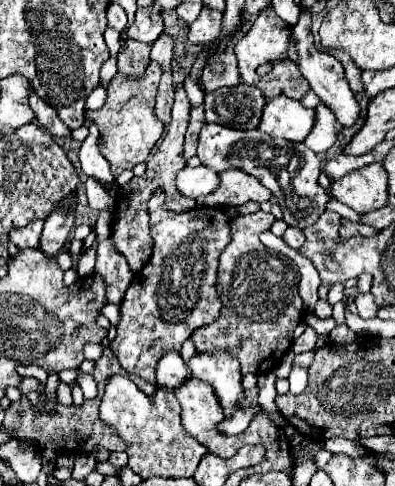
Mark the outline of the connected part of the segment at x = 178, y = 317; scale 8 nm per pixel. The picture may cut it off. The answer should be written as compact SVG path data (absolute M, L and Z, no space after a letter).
M157 190L149 200L151 216L151 238L153 238L153 256L151 260L133 276L131 286L121 304L121 322L117 324L117 336L109 342L111 352L117 356L121 368L133 376L155 382L155 364L161 354L175 350L179 352L183 342L191 332L203 324L211 324L219 318L221 302L215 292L217 278L217 258L221 250L229 244L229 218L223 208L195 208L189 212L171 212L165 208L163 192Z

